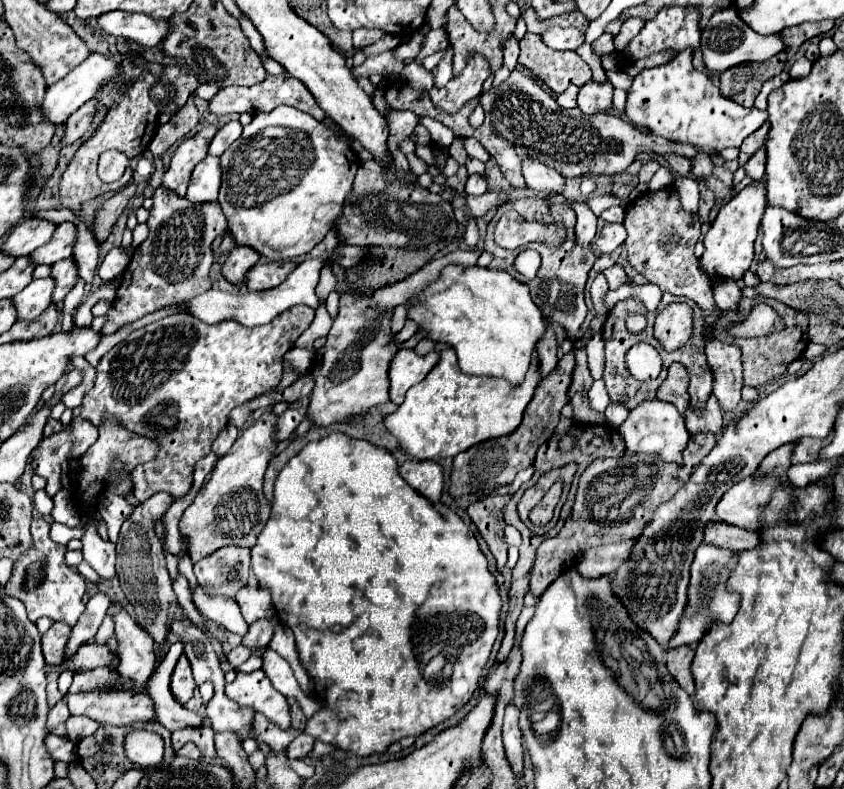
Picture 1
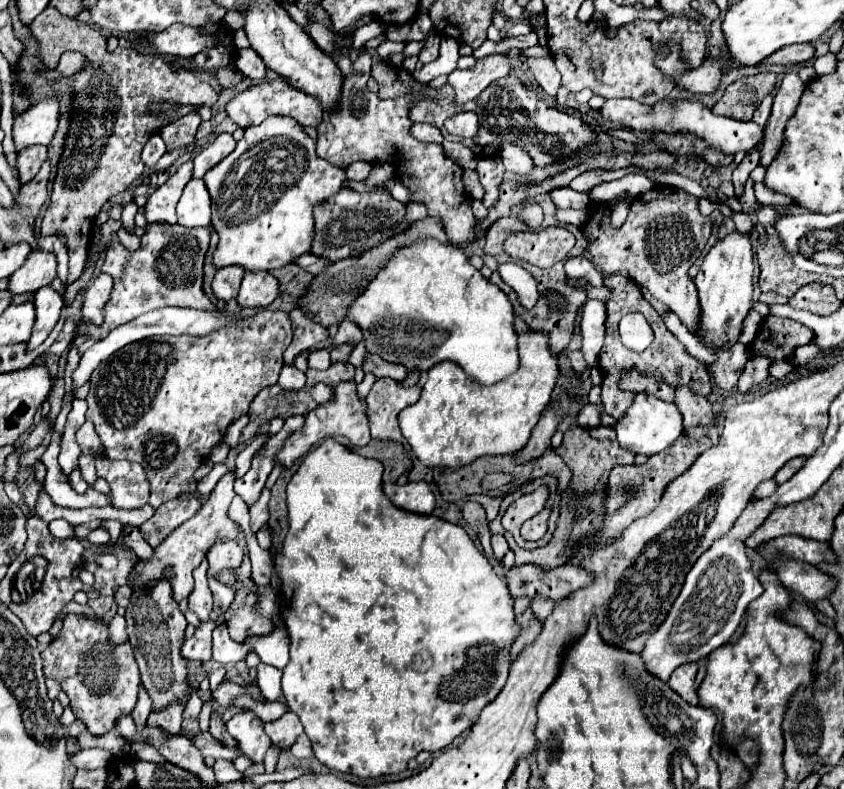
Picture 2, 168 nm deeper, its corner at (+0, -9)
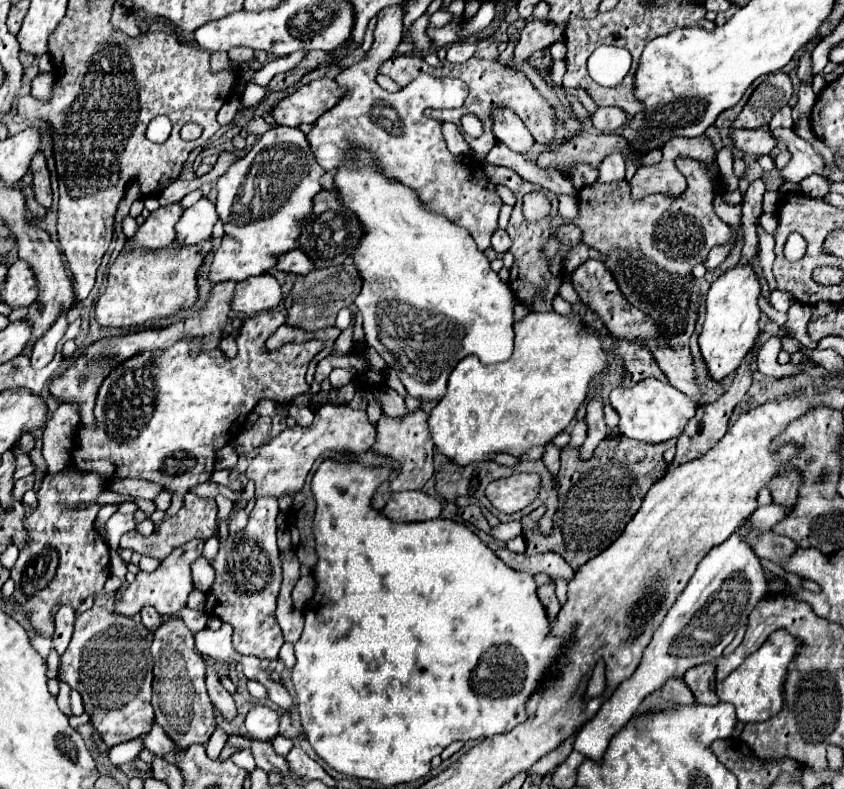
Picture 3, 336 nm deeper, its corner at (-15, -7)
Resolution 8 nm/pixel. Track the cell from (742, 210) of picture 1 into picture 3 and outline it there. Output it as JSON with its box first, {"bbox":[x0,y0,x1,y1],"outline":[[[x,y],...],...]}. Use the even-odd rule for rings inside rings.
{"bbox":[698,264,760,382],"outline":[[[740,264],[728,270],[710,286],[706,298],[706,320],[698,336],[698,346],[702,360],[708,368],[708,376],[714,382],[722,382],[728,374],[732,374],[740,366],[746,352],[752,348],[758,336],[760,320],[758,296],[760,296],[758,274],[752,268],[744,268]]]}

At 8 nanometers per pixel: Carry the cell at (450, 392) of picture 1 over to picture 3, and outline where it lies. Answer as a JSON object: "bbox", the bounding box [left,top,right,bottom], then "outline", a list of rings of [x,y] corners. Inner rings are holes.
{"bbox":[428,310,608,466],"outline":[[[554,310],[528,312],[522,320],[514,322],[514,332],[516,344],[510,360],[486,366],[476,356],[468,356],[456,366],[448,380],[448,394],[434,406],[428,418],[438,452],[460,466],[490,460],[500,452],[520,456],[532,446],[548,444],[554,436],[564,432],[578,408],[588,400],[592,382],[608,372],[608,354],[602,348],[600,336],[578,310],[572,310],[568,316],[556,314]]]}

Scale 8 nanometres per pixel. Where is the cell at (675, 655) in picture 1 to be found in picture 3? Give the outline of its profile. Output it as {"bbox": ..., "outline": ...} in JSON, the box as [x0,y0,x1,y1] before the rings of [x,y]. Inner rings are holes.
{"bbox":[684,664,718,704],"outline":[[[698,664],[694,668],[688,668],[688,672],[684,674],[686,684],[690,686],[690,690],[694,692],[696,700],[700,704],[718,704],[718,696],[716,696],[716,676],[714,676],[714,664]]]}

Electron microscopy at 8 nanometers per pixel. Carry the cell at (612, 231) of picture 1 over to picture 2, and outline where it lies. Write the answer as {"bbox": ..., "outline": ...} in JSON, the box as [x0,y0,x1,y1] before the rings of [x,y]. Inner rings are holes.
{"bbox":[611,202,629,228],"outline":[[[623,202],[623,204],[617,204],[611,212],[611,226],[613,228],[621,228],[625,218],[627,218],[627,210],[629,210],[629,202]]]}

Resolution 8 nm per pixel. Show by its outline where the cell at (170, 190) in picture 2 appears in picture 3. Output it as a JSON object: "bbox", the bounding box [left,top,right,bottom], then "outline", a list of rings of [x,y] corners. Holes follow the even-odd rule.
{"bbox":[128,202,184,250],"outline":[[[178,202],[158,208],[146,218],[146,222],[136,230],[136,234],[128,238],[128,248],[160,250],[172,244],[172,236],[176,234],[174,226],[176,226],[176,220],[180,220],[182,212],[184,210]]]}

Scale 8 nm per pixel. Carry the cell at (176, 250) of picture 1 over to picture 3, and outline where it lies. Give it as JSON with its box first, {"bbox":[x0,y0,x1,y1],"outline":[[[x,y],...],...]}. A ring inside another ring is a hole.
{"bbox":[94,240,212,326],"outline":[[[204,240],[192,248],[164,248],[160,252],[132,252],[122,250],[108,272],[108,286],[94,304],[96,322],[100,326],[142,326],[158,316],[170,316],[178,310],[196,306],[196,272],[204,256],[212,250],[212,242]]]}

